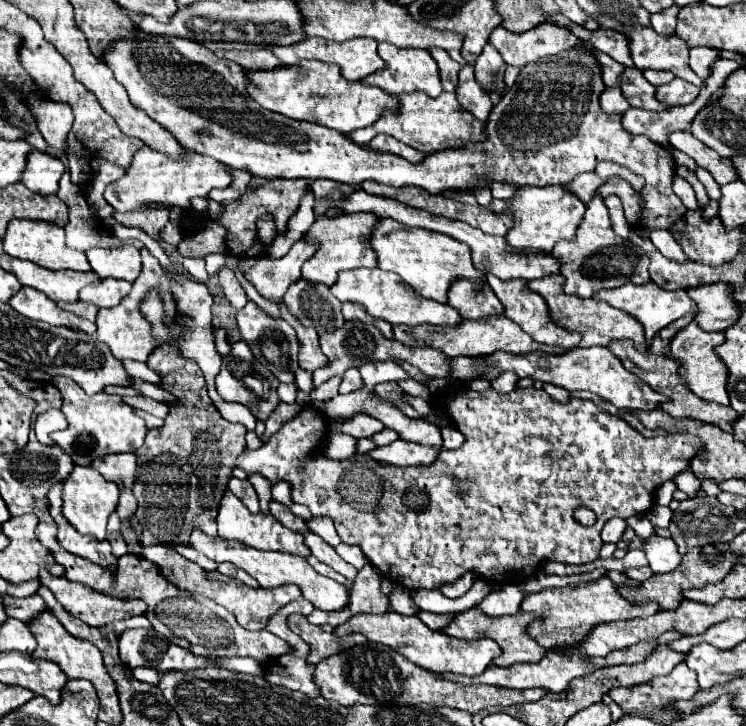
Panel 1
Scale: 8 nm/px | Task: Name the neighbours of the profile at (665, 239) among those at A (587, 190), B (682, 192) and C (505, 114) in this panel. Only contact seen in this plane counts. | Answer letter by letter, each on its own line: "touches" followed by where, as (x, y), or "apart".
A: apart
B: apart
C: touches (658, 228)

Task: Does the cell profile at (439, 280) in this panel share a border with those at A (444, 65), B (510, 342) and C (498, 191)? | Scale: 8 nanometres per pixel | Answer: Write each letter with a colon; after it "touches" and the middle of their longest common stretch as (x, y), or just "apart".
A: apart
B: apart
C: apart

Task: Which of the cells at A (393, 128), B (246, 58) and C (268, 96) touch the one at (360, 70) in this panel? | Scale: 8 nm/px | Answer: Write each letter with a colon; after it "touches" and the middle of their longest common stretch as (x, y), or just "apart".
A: apart
B: touches (276, 56)
C: touches (339, 68)

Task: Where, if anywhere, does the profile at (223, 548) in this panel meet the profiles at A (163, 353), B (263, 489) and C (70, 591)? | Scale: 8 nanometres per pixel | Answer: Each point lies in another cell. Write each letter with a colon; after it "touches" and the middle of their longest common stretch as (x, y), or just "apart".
A: touches (201, 530)
B: apart
C: apart

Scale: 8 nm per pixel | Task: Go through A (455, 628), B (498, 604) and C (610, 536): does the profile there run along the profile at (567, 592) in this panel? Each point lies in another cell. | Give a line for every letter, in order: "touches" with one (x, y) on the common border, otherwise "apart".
A: touches (529, 623)
B: touches (520, 602)
C: apart

